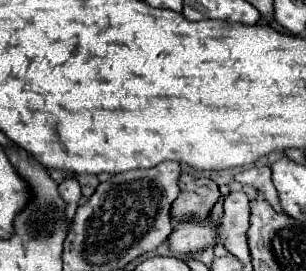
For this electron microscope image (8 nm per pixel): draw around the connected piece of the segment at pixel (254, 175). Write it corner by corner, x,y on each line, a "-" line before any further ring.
252,167
252,169
248,169
248,171
242,171
242,173
236,175
236,181
258,189
258,191
262,193
262,197
264,197
266,201
270,201
270,205
272,205
278,213
286,215
286,211
280,207
276,189
272,187
272,181
270,181
270,167

